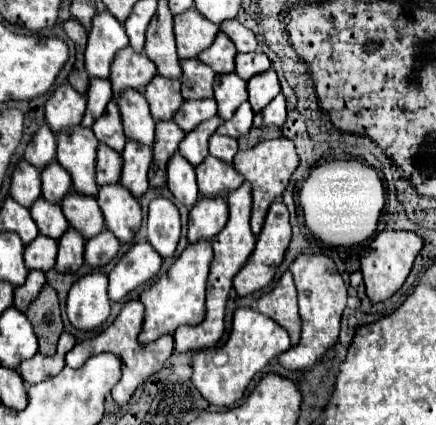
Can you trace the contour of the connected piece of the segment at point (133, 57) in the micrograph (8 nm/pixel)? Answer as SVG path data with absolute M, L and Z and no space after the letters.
M122 48L110 68L110 82L114 96L118 96L124 88L144 88L156 74L154 62L148 60L144 52L136 52L134 48Z

